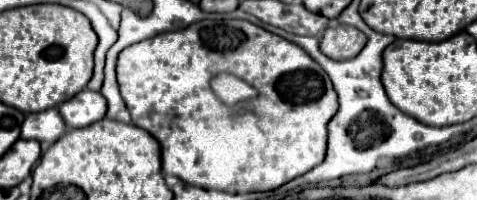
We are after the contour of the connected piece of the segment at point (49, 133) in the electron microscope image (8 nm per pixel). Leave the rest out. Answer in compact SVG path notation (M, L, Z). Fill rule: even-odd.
M50 108L44 112L28 114L22 126L22 138L24 140L38 140L38 142L56 142L60 136L64 136L66 124L58 112L58 108Z

